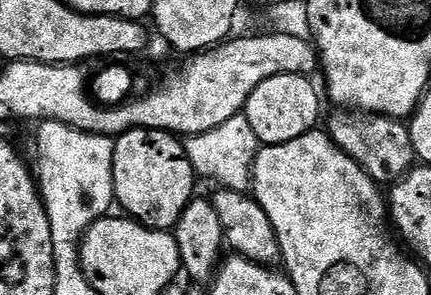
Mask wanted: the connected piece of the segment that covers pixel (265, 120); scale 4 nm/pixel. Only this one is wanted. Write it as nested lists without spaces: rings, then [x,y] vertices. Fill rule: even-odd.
[[[280,74],[276,78],[268,78],[268,82],[260,82],[260,86],[252,90],[252,98],[248,98],[244,113],[259,145],[292,142],[292,138],[300,138],[315,131],[317,124],[314,123],[318,120],[318,92],[314,89],[314,82],[308,76]]]

